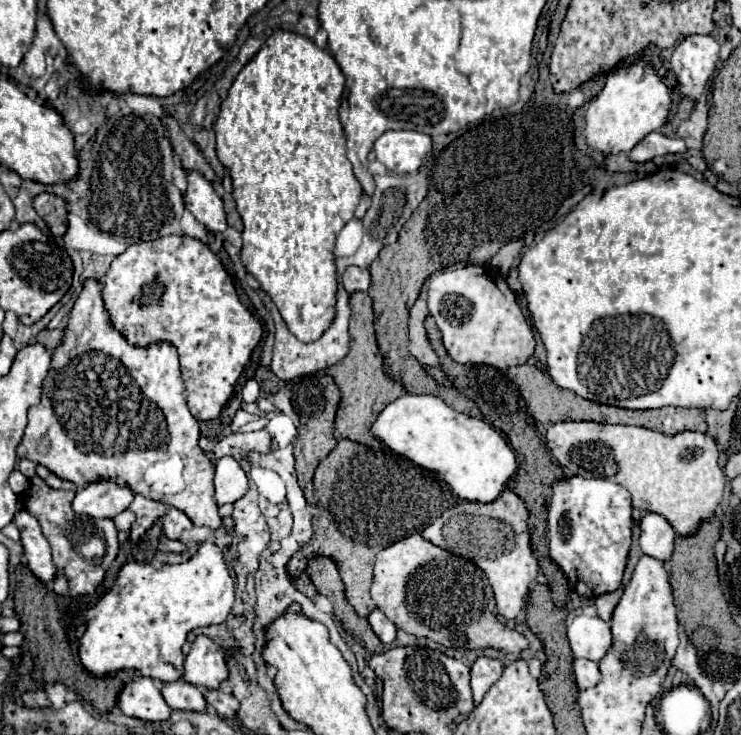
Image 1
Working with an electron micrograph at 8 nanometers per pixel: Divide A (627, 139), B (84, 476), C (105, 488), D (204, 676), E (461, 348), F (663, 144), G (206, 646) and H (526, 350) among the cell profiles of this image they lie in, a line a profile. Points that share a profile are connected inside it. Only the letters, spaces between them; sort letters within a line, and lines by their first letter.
A
B
C
D G
E H
F

